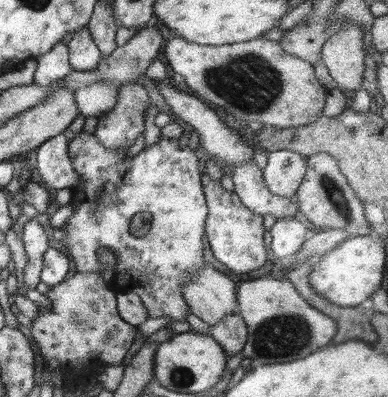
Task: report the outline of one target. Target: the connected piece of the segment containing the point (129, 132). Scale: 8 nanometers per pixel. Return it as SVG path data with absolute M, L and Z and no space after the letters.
M144 83L126 84L119 88L115 108L98 117L93 133L109 150L128 149L144 130L146 103L150 101Z

